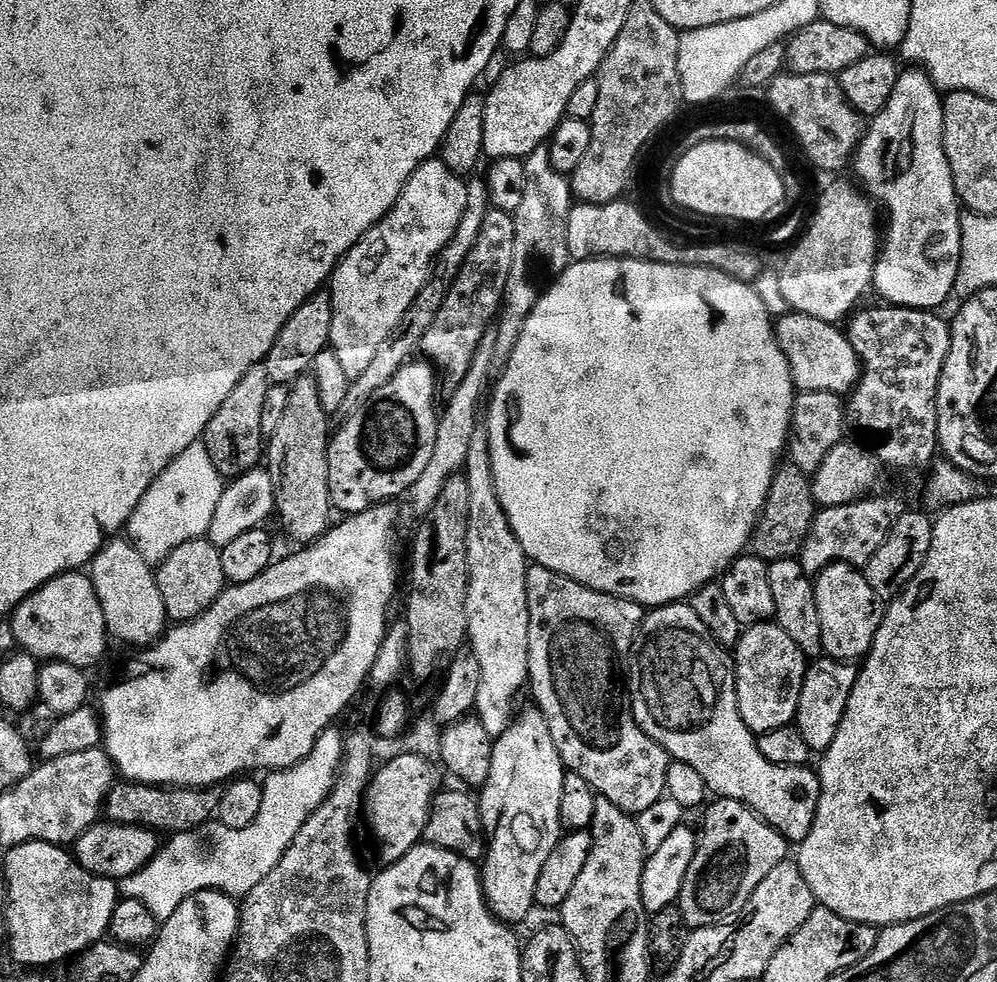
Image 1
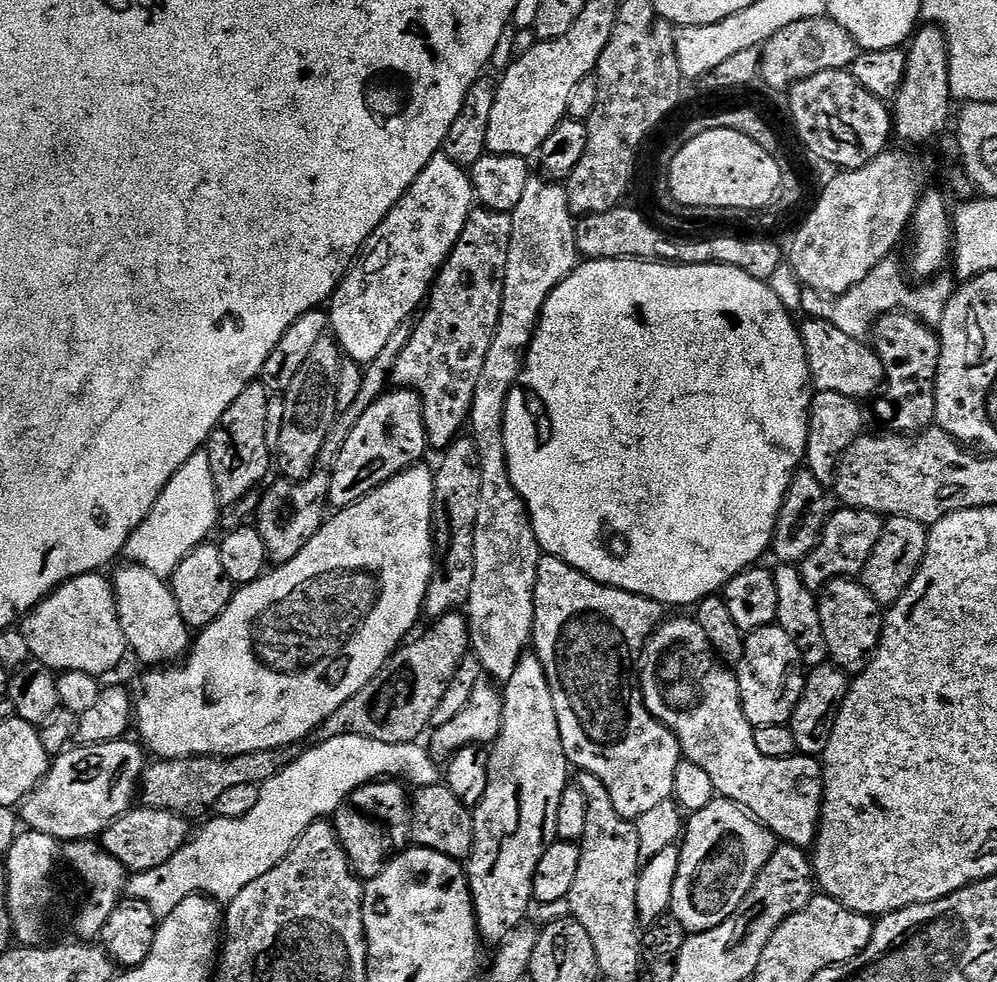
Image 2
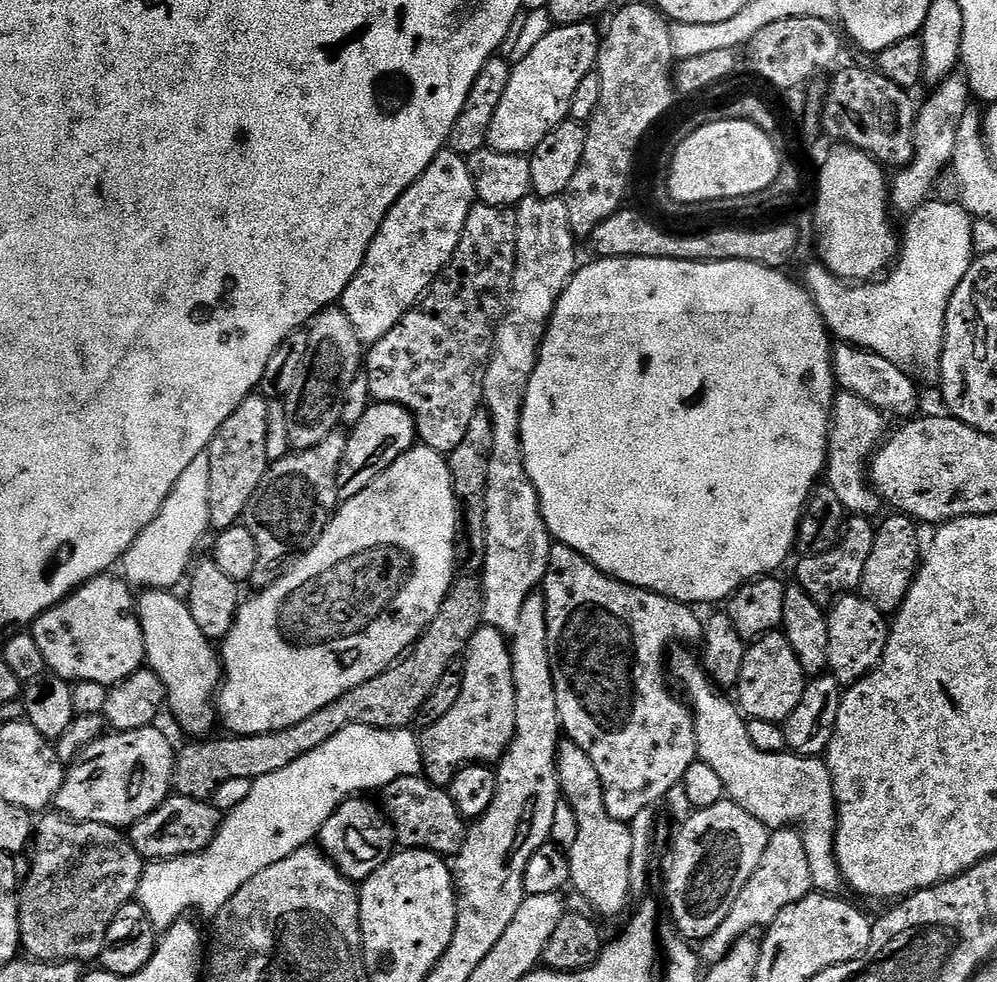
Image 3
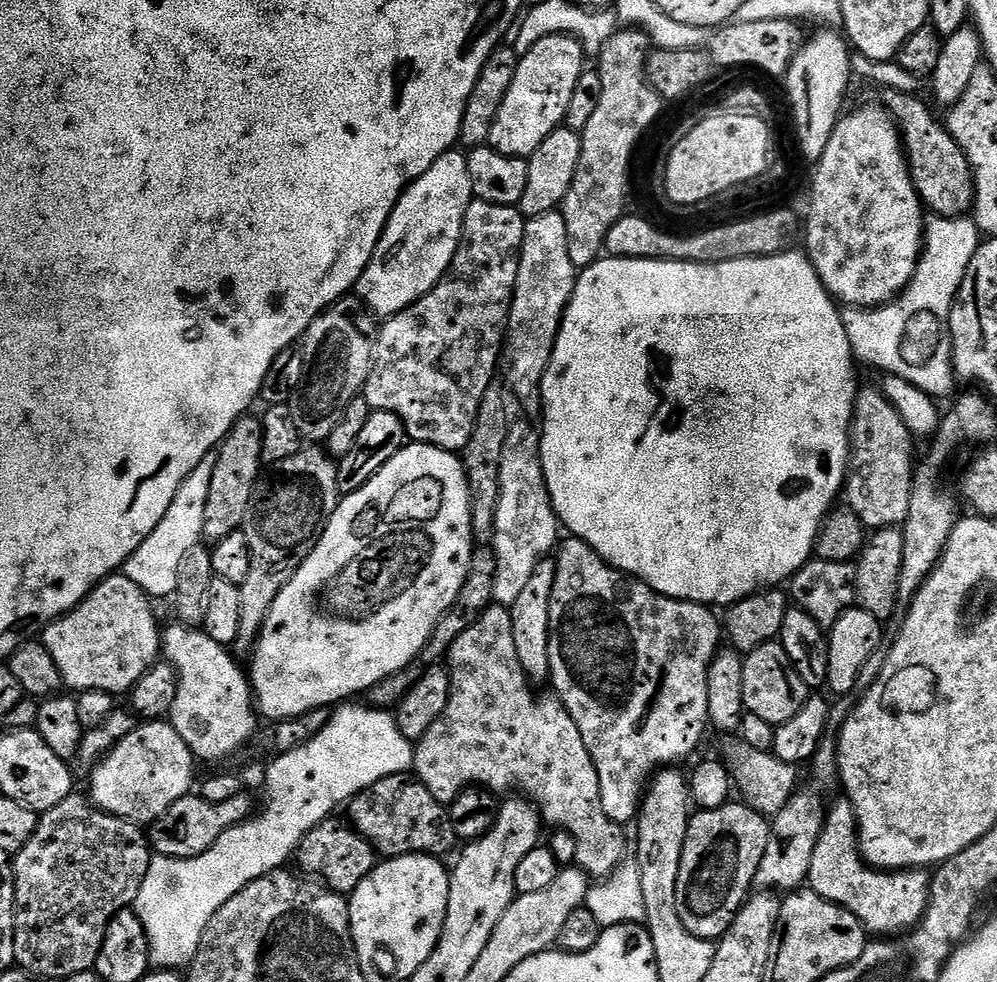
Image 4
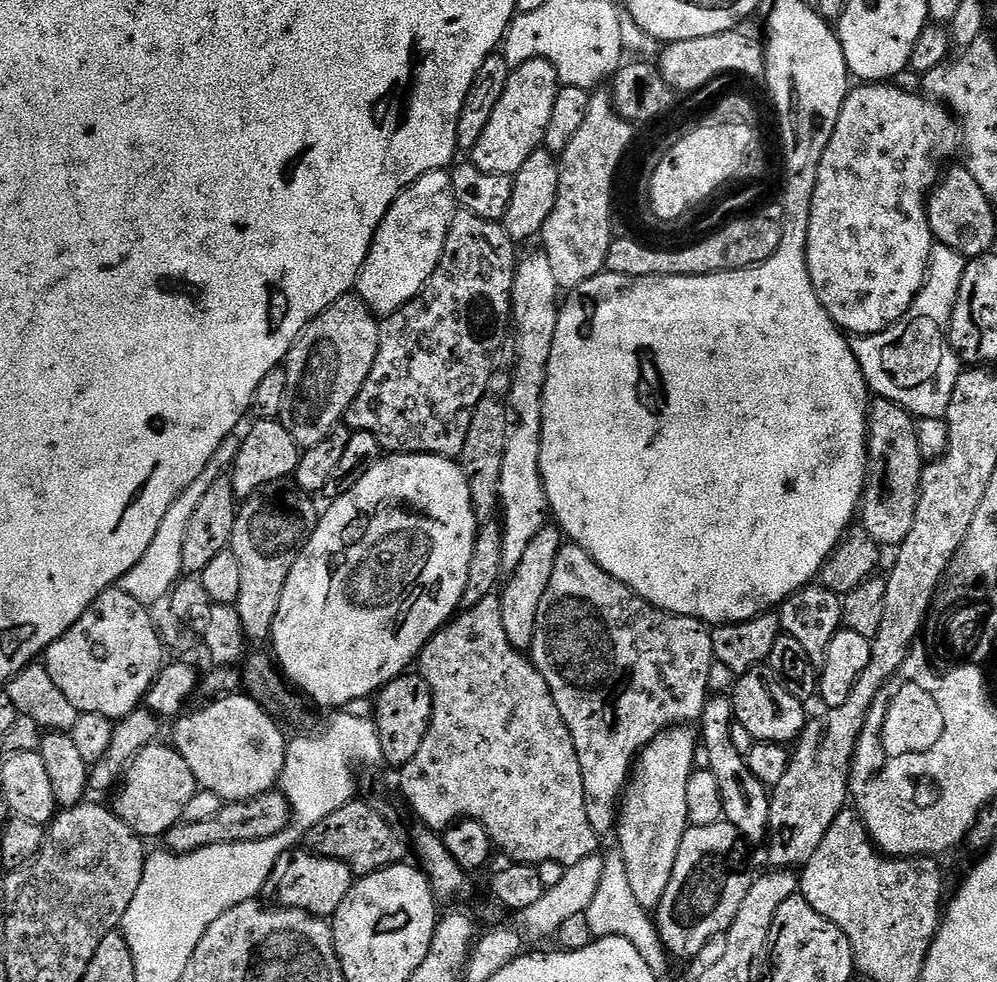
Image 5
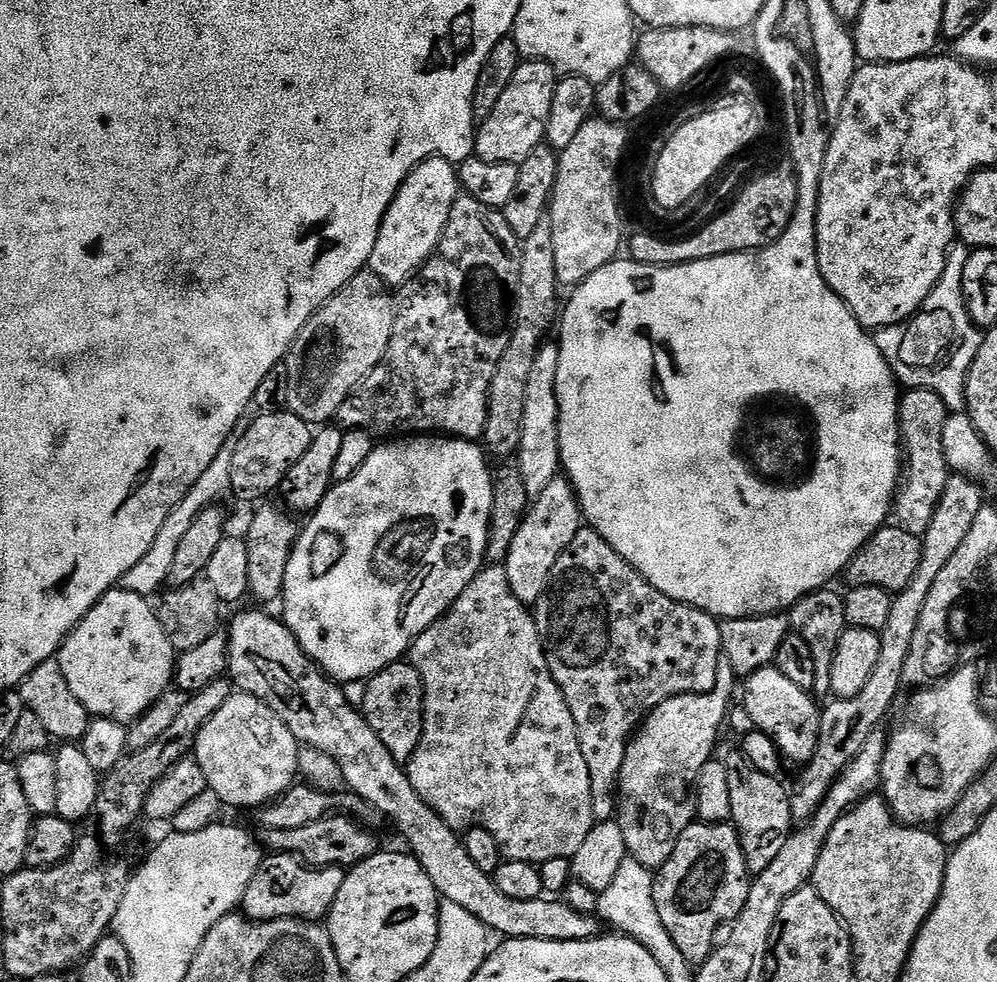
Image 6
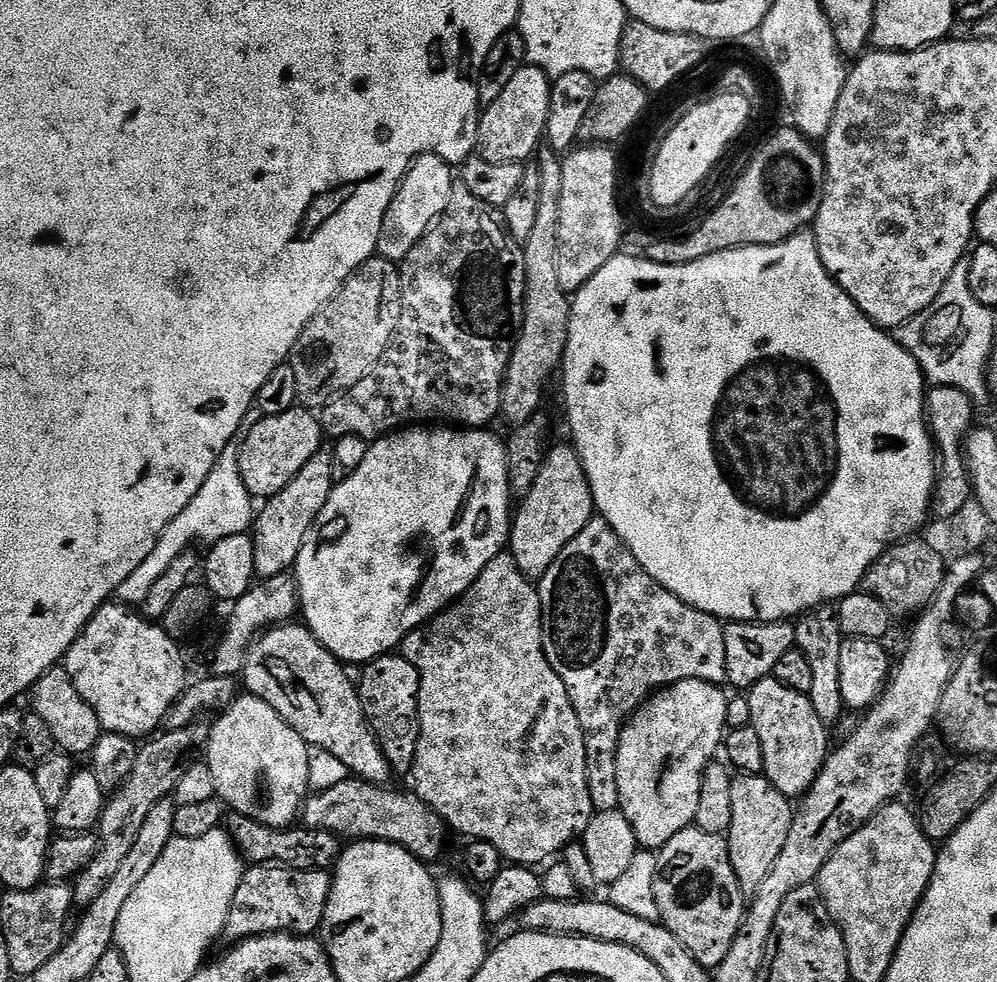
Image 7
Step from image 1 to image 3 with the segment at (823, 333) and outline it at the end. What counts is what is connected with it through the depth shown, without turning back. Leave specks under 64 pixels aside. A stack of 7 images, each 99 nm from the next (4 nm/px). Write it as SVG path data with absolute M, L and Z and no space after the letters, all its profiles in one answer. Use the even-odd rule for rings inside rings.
M842 342L833 349L833 368L837 385L843 391L854 393L881 412L890 416L894 414L900 420L908 420L917 415L918 390L901 365L882 358L876 352Z

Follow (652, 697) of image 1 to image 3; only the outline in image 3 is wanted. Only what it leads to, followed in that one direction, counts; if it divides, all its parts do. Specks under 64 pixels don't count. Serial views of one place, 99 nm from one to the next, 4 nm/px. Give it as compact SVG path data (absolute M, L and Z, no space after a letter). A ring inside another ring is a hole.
M676 646L667 653L666 672L671 683L682 691L688 692L687 699L692 709L692 721L696 727L696 754L699 763L710 766L718 778L722 778L727 799L732 800L746 814L754 814L770 830L797 828L802 842L806 846L806 858L810 858L810 878L813 889L825 894L839 893L842 888L840 867L836 861L836 799L832 775L823 759L811 756L794 756L791 754L760 753L750 742L747 734L748 720L742 715L739 707L727 700L725 693L712 683L704 668L701 657L691 652L688 646Z

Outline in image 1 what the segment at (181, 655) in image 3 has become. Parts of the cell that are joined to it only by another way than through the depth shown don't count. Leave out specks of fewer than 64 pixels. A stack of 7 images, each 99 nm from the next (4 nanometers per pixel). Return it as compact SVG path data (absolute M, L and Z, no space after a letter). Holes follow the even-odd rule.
M116 538L105 543L90 565L90 575L102 602L102 612L106 614L108 631L115 639L117 636L128 644L147 646L164 635L170 621L166 602L162 600L162 590L158 590L153 565L148 564L127 539Z

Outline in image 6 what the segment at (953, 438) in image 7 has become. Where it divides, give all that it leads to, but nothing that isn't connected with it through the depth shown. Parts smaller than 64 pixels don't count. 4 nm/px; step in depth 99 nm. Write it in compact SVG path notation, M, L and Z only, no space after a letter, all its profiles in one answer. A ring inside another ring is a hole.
M927 388L907 389L901 395L899 418L906 471L903 482L897 489L894 514L895 517L898 516L897 523L915 536L923 537L929 528L934 510L948 485L950 469L944 453L943 430L949 413L950 410L945 406L941 396ZM928 464L936 467L936 473L929 478L928 484L920 484L920 479L932 472Z

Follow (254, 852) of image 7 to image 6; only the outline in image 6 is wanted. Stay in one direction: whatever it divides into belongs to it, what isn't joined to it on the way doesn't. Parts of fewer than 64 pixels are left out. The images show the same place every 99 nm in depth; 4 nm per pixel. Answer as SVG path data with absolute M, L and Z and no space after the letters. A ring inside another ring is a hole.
M348 814L323 816L318 822L310 822L310 826L302 826L298 830L263 829L262 844L269 853L299 856L305 864L311 864L314 868L351 866L362 863L382 848L379 838L360 824L363 823L359 819Z

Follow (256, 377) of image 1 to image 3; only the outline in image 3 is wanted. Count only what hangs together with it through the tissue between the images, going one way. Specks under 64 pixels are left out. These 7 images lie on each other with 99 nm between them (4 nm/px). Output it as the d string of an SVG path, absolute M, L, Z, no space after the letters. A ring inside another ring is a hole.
M259 394L247 396L222 422L218 434L208 444L207 456L210 458L210 518L209 529L217 533L225 532L241 523L244 511L254 492L258 490L263 476L269 472L270 461L266 442L268 441L269 401Z

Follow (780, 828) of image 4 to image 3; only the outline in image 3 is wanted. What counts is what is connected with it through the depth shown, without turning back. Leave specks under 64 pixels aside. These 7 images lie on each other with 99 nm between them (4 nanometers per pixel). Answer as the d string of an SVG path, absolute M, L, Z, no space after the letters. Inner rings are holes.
M782 828L773 831L768 837L768 845L762 854L762 862L750 874L750 882L742 886L742 894L738 894L738 902L726 914L722 926L714 930L699 945L698 951L705 965L711 966L718 963L726 953L740 940L749 935L751 928L763 929L772 924L774 918L786 906L806 898L813 891L810 878L810 858L806 858L806 846L802 842L799 831L796 828Z

